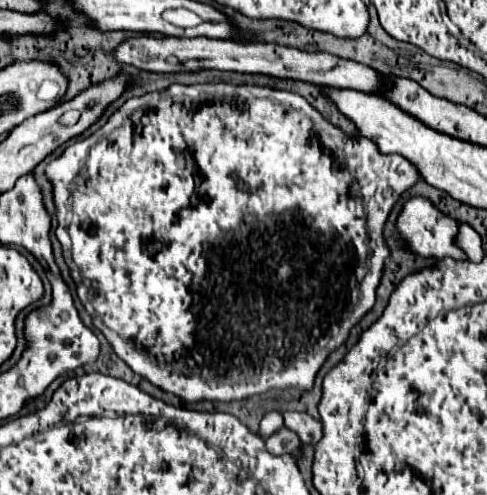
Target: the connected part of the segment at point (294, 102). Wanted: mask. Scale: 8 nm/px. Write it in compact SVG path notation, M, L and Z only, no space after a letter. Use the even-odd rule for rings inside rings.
M223 82L195 84L195 86L173 84L169 86L169 90L159 94L155 92L139 98L129 98L97 134L85 140L77 140L59 158L51 160L45 168L45 174L53 182L53 192L55 192L55 206L59 218L59 228L55 230L55 234L63 246L63 256L67 266L71 264L71 260L75 264L70 274L77 284L77 294L83 306L93 316L95 328L111 342L115 354L123 358L135 374L147 378L151 384L187 402L243 400L253 394L267 392L271 388L287 388L287 386L309 390L325 358L347 340L349 330L361 320L359 306L355 304L355 300L363 302L363 306L373 308L375 290L381 280L383 264L389 256L389 248L385 246L381 236L383 224L393 204L397 202L399 194L411 188L419 180L419 174L409 164L409 160L405 160L399 154L383 156L369 140L361 140L357 136L353 138L345 136L299 94L261 86L229 86ZM73 182L77 182L79 188L73 190ZM363 202L367 202L367 206L381 206L381 222L377 220L371 222L369 214L363 216ZM337 238L343 238L343 244L347 248L345 252L341 250L331 252L333 246L341 242ZM361 262L365 268L363 276L365 274L367 276L359 282ZM75 276L81 278L83 282L81 288Z

